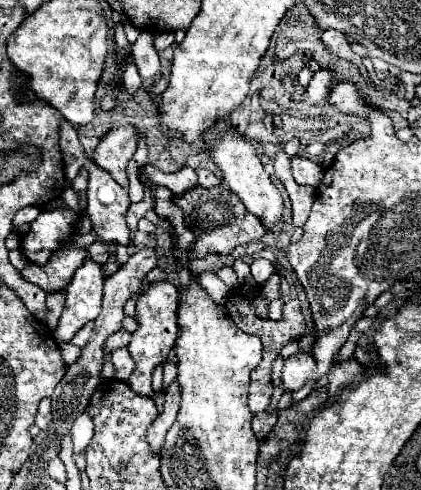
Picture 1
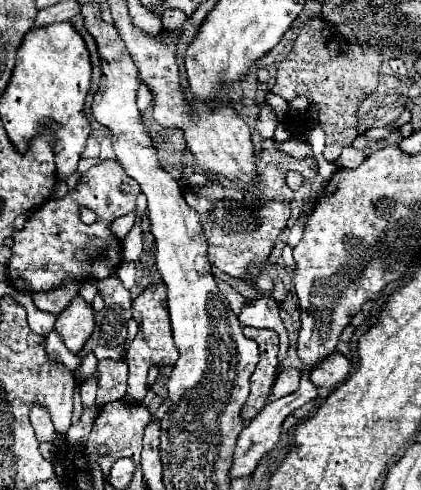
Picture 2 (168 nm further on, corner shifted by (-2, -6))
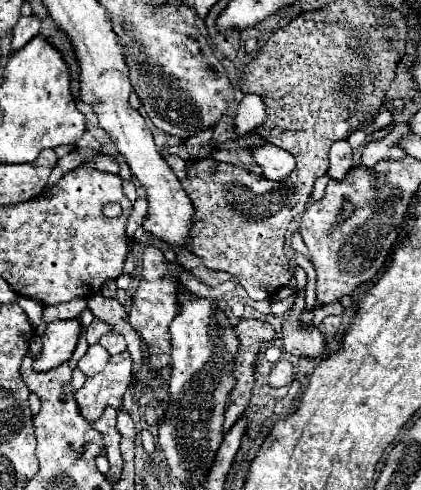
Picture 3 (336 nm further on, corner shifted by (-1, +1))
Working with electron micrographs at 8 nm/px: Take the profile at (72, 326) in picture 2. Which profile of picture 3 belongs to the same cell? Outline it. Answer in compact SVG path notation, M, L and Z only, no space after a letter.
M52 321L42 333L42 351L34 361L34 371L46 373L66 363L76 347L80 335L80 321Z

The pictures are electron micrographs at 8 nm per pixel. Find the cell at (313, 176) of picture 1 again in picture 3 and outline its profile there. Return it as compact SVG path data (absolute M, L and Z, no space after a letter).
M270 143L254 145L248 149L250 149L254 163L262 167L262 173L268 179L282 179L286 177L286 173L290 173L290 169L294 171L294 157L284 149L278 149Z

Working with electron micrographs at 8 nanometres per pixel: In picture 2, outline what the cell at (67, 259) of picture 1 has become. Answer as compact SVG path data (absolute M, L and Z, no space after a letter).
M67 278L59 288L53 288L51 292L35 292L33 302L39 310L59 314L79 292L81 282L75 278Z

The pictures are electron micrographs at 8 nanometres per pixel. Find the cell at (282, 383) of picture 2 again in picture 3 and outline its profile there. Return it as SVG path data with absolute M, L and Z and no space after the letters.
M278 361L276 367L272 369L270 377L268 377L268 385L270 385L272 389L278 389L278 387L282 387L282 385L288 385L292 379L294 379L292 363L290 363L290 361Z

